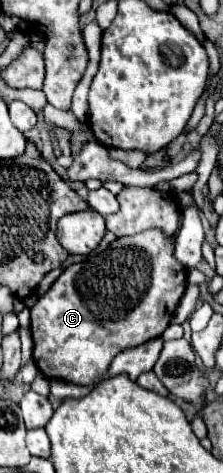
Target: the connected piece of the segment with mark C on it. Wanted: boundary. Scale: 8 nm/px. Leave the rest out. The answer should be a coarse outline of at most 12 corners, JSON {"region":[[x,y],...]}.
{"region":[[175,236],[71,264],[31,308],[33,360],[83,386],[159,338],[187,290]]}

